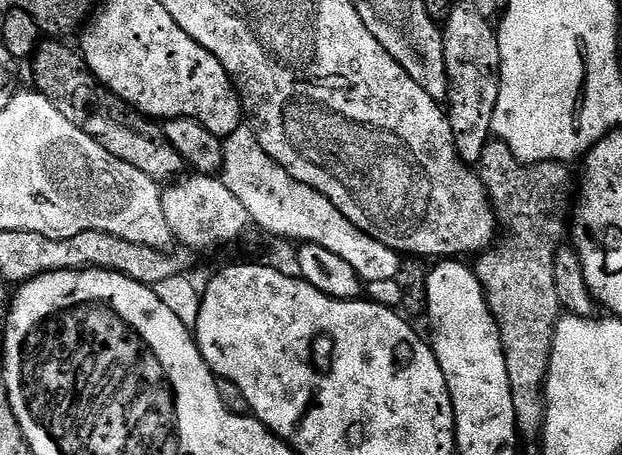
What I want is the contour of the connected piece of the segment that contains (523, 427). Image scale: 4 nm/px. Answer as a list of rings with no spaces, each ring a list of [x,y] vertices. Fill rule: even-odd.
[[[498,141],[487,142],[477,164],[477,174],[495,210],[495,222],[501,238],[474,260],[473,270],[483,286],[501,337],[505,369],[509,369],[509,389],[513,393],[515,425],[518,434],[527,439],[534,435],[536,438],[543,430],[543,389],[547,381],[547,366],[551,360],[551,337],[561,318],[553,261],[557,245],[565,239],[565,224],[569,219],[569,204],[573,199],[573,183],[571,187],[571,175],[567,169],[562,163],[523,163],[505,144]]]

